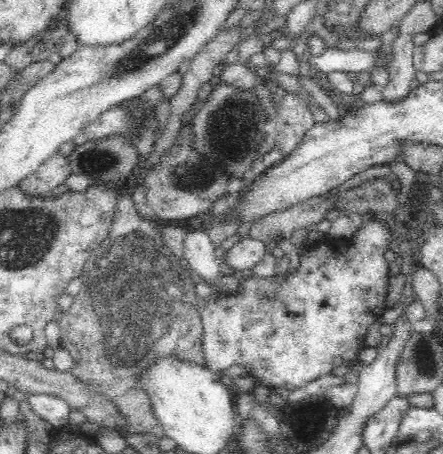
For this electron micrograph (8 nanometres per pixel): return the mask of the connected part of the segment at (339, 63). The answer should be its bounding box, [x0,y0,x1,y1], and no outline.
[310,48,376,75]

